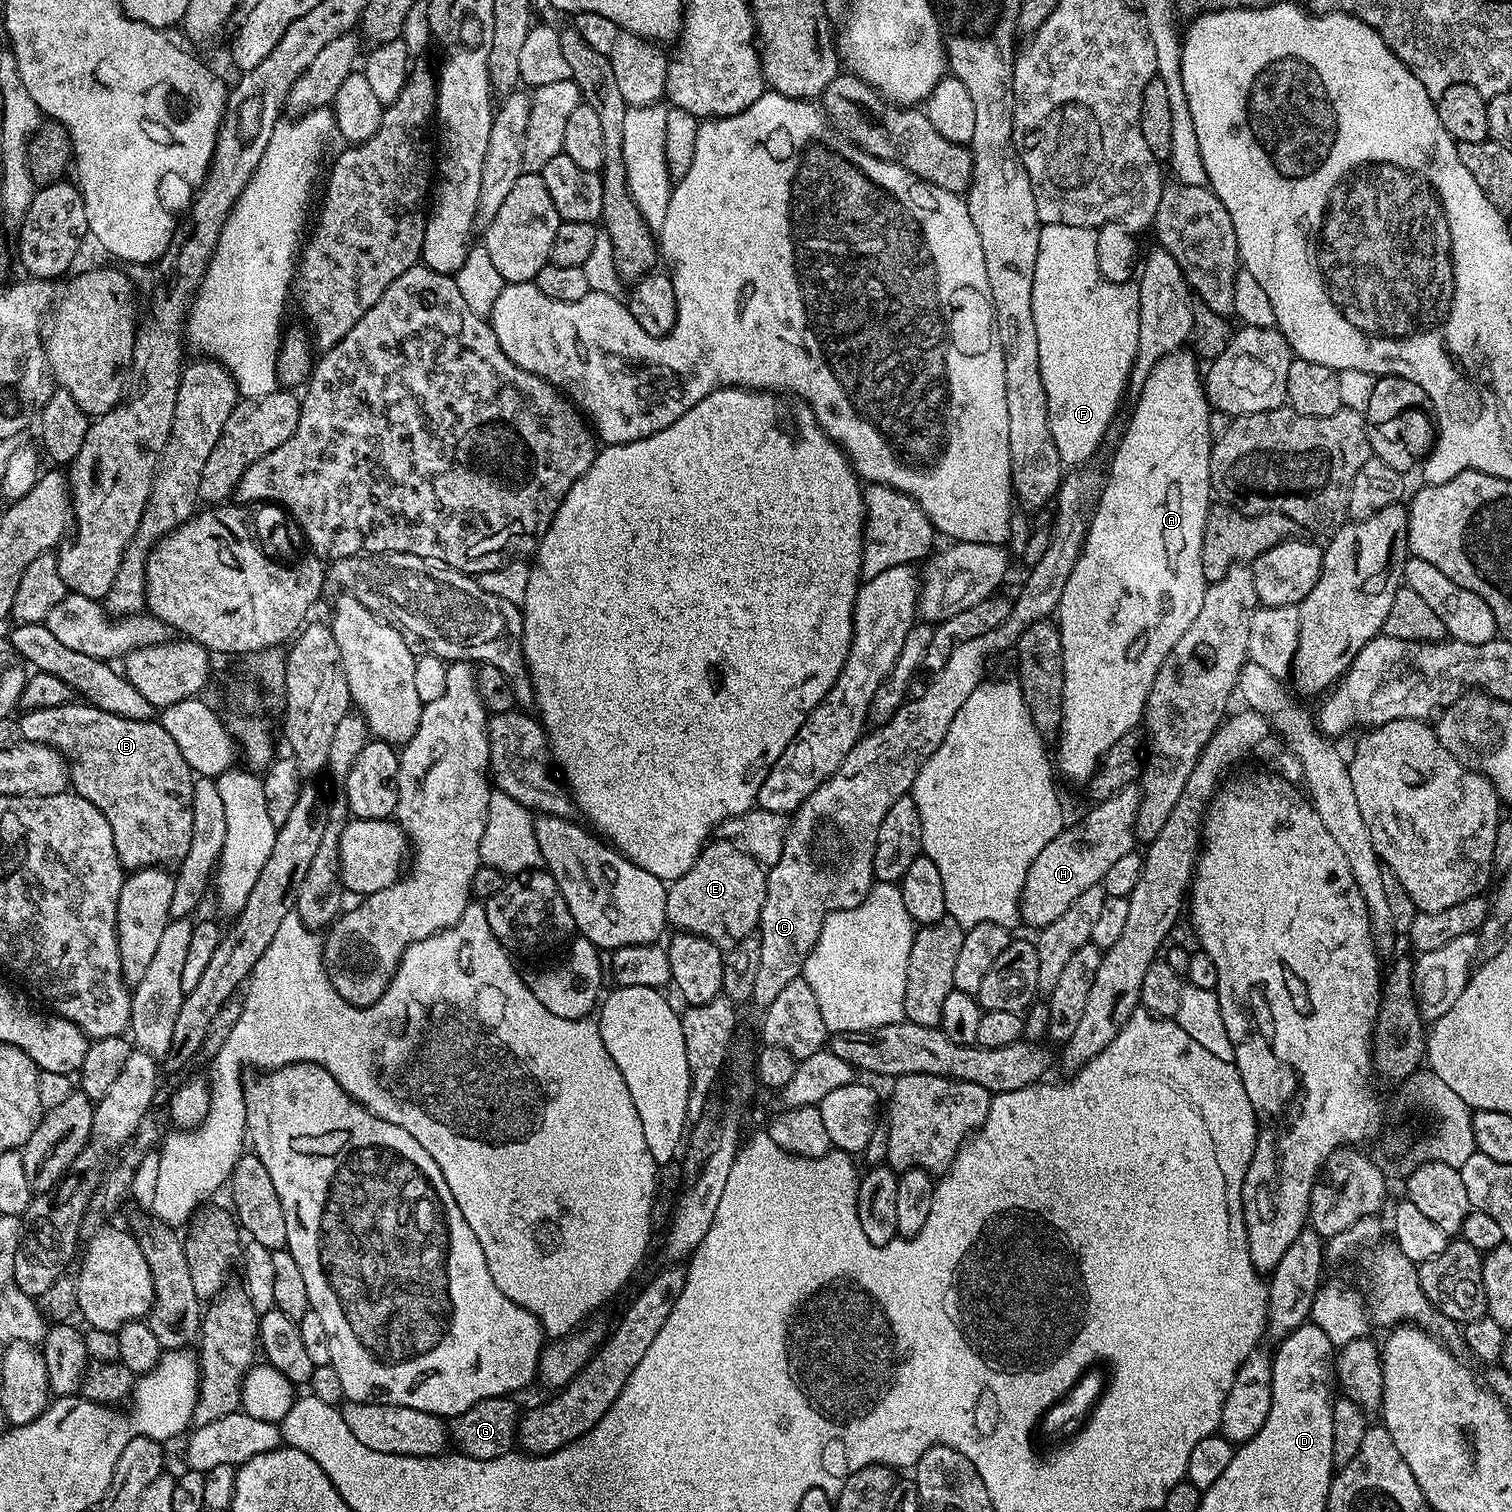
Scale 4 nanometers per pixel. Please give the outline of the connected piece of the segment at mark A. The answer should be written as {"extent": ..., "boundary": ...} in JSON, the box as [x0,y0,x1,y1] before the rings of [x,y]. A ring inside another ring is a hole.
{"extent":[1058,350,1214,782],"boundary":[[[1179,350],[1172,352],[1169,356],[1164,356],[1154,366],[1154,370],[1150,370],[1150,374],[1146,378],[1146,382],[1142,386],[1142,390],[1135,397],[1136,405],[1132,408],[1132,417],[1128,420],[1128,425],[1124,428],[1124,433],[1120,436],[1120,445],[1116,448],[1116,453],[1112,456],[1112,469],[1107,469],[1106,479],[1104,481],[1104,491],[1100,493],[1100,501],[1096,504],[1096,510],[1092,513],[1092,520],[1088,523],[1088,533],[1084,539],[1084,548],[1080,552],[1078,562],[1074,566],[1074,570],[1070,574],[1070,579],[1066,582],[1066,590],[1062,590],[1062,598],[1060,599],[1060,607],[1058,609],[1058,627],[1060,637],[1062,638],[1062,666],[1064,667],[1064,685],[1062,686],[1062,722],[1058,739],[1060,739],[1060,764],[1058,760],[1058,768],[1065,772],[1072,780],[1081,780],[1087,782],[1091,780],[1092,775],[1096,773],[1100,767],[1100,759],[1106,754],[1106,750],[1110,750],[1110,746],[1114,746],[1114,742],[1118,742],[1118,738],[1122,738],[1128,732],[1133,731],[1143,721],[1144,707],[1146,706],[1146,698],[1150,694],[1150,686],[1154,686],[1154,674],[1158,674],[1158,666],[1162,666],[1162,662],[1166,662],[1166,654],[1170,654],[1170,650],[1174,650],[1174,646],[1178,643],[1178,638],[1182,638],[1182,634],[1186,634],[1186,630],[1190,627],[1190,622],[1194,622],[1194,618],[1198,618],[1198,610],[1202,610],[1202,598],[1206,581],[1202,574],[1202,534],[1204,533],[1204,520],[1208,517],[1208,510],[1214,500],[1212,490],[1212,479],[1210,478],[1210,458],[1212,457],[1213,438],[1210,432],[1210,416],[1213,409],[1208,403],[1208,395],[1204,392],[1204,380],[1202,379],[1202,368],[1198,363],[1198,357],[1195,351]]]}

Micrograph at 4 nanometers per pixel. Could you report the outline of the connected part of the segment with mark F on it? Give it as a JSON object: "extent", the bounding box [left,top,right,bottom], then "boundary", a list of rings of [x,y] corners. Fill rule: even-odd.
{"extent":[1032,224,1138,466],"boundary":[[[1065,224],[1043,225],[1048,232],[1042,229],[1040,233],[1044,235],[1044,240],[1038,238],[1038,258],[1034,266],[1034,278],[1032,279],[1032,309],[1034,310],[1034,326],[1038,330],[1038,360],[1039,369],[1042,370],[1042,386],[1046,390],[1046,410],[1050,418],[1050,438],[1054,438],[1054,446],[1058,448],[1061,463],[1066,466],[1082,466],[1089,463],[1089,460],[1096,452],[1100,443],[1104,440],[1104,435],[1108,432],[1108,427],[1112,424],[1112,419],[1116,416],[1116,411],[1120,408],[1120,399],[1128,388],[1128,375],[1132,373],[1132,363],[1138,350],[1138,287],[1135,283],[1111,284],[1109,280],[1104,280],[1098,270],[1098,254],[1096,253],[1096,234],[1091,228],[1082,226],[1066,226]]]}

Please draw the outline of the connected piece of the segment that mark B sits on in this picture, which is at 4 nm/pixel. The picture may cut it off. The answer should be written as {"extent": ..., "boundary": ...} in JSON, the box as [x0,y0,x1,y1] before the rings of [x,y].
{"extent":[19,702,194,870],"boundary":[[[87,702],[50,706],[46,710],[24,712],[19,717],[20,732],[30,742],[39,742],[58,750],[68,762],[71,791],[86,798],[110,822],[114,850],[120,867],[125,870],[176,866],[190,850],[194,830],[192,785],[194,773],[179,753],[178,745],[155,719],[131,720],[110,714]]]}

